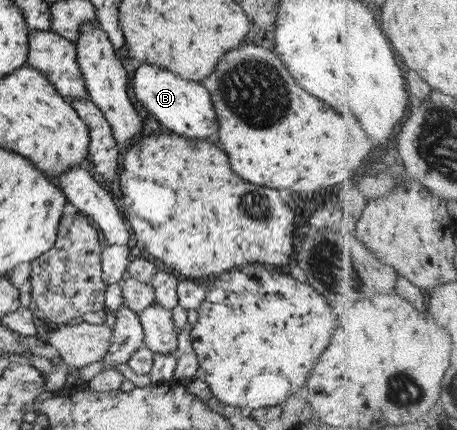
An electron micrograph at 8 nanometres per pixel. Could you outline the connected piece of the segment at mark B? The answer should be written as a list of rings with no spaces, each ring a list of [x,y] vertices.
[[[141,63],[132,80],[137,101],[163,128],[187,138],[213,139],[211,136],[215,136],[218,122],[209,93],[202,83],[182,79],[166,68],[149,63]]]

